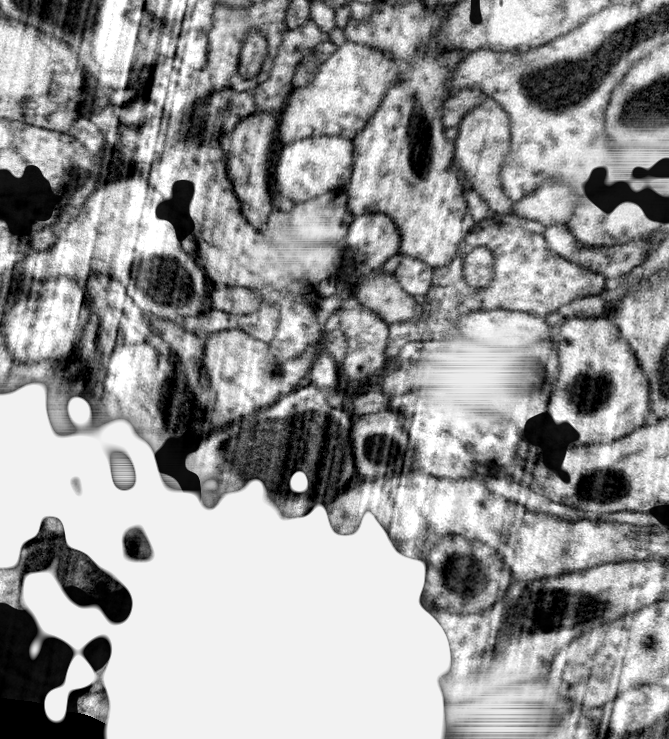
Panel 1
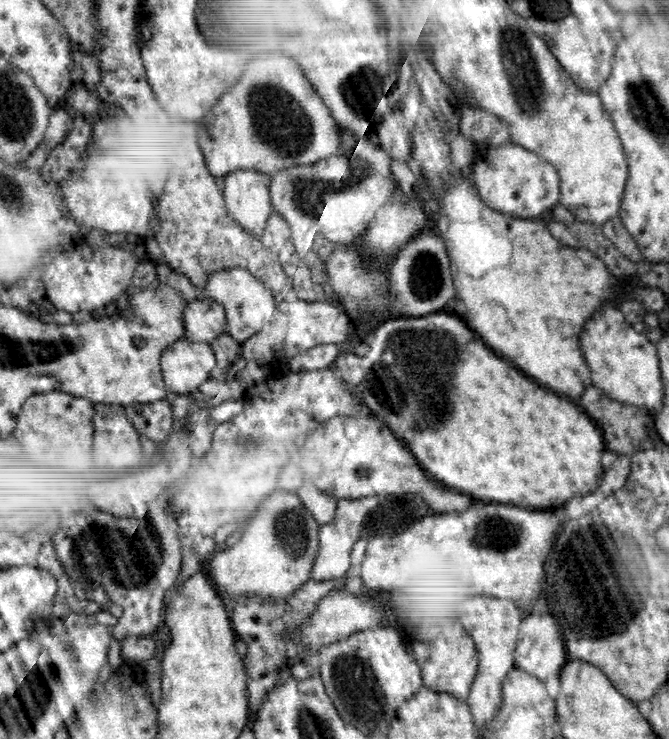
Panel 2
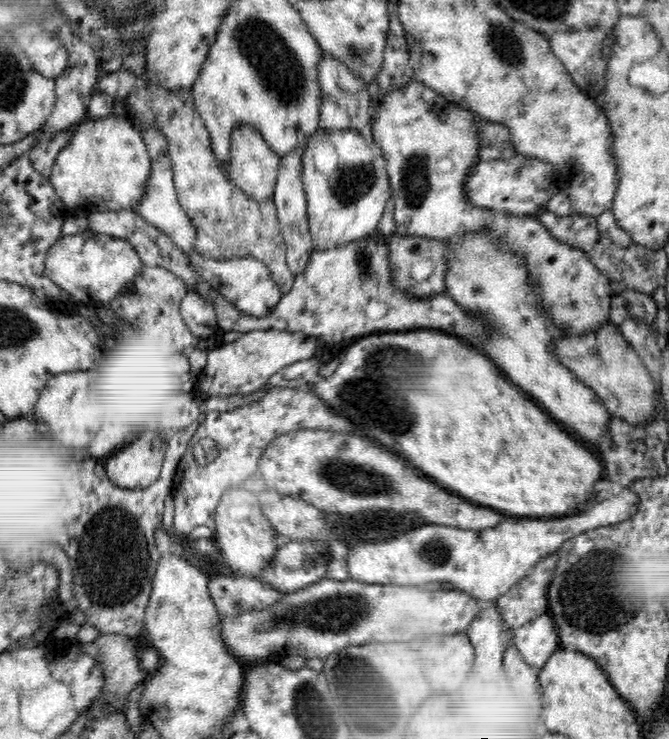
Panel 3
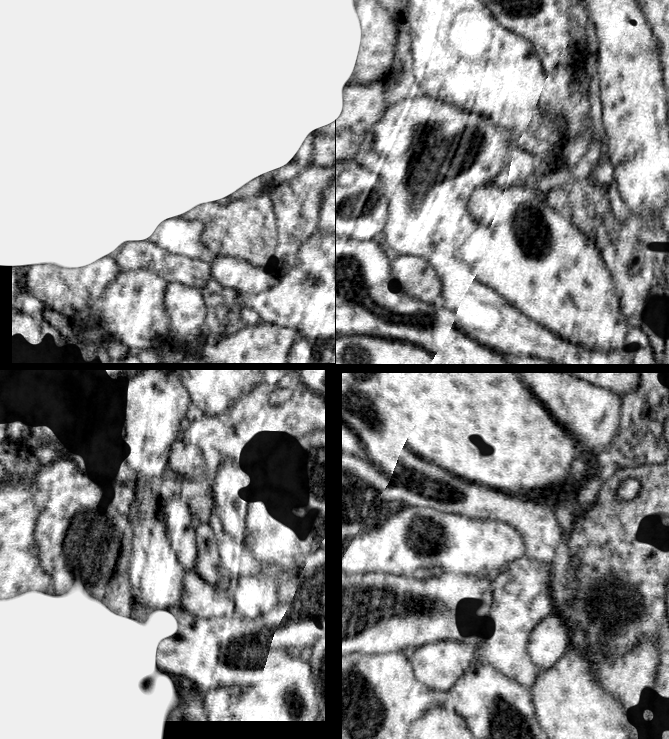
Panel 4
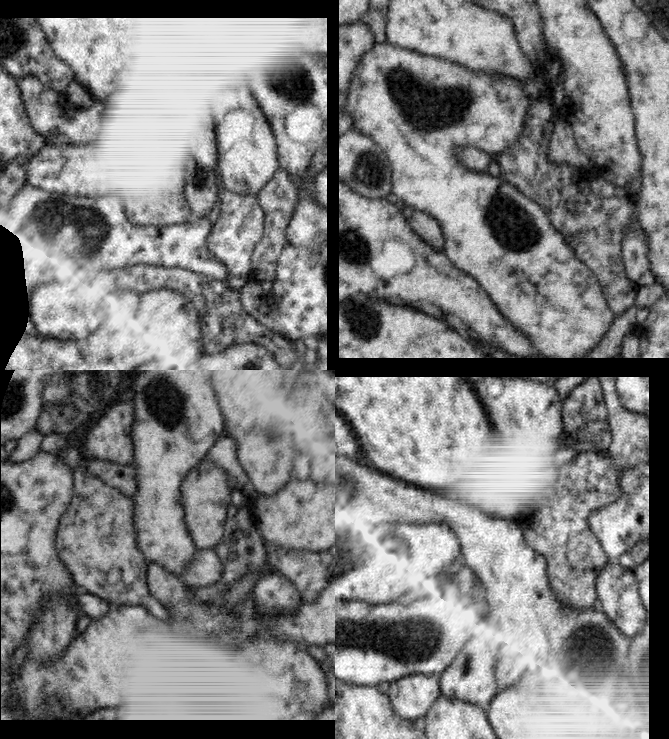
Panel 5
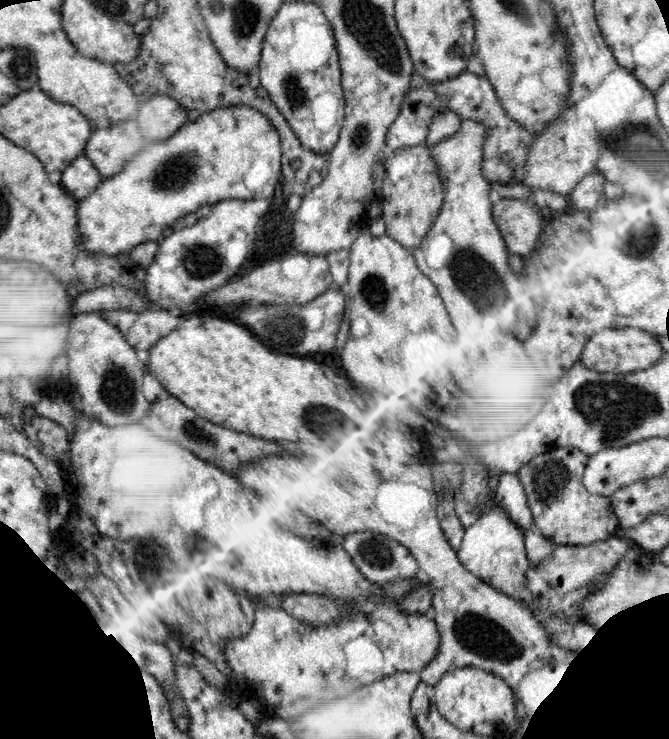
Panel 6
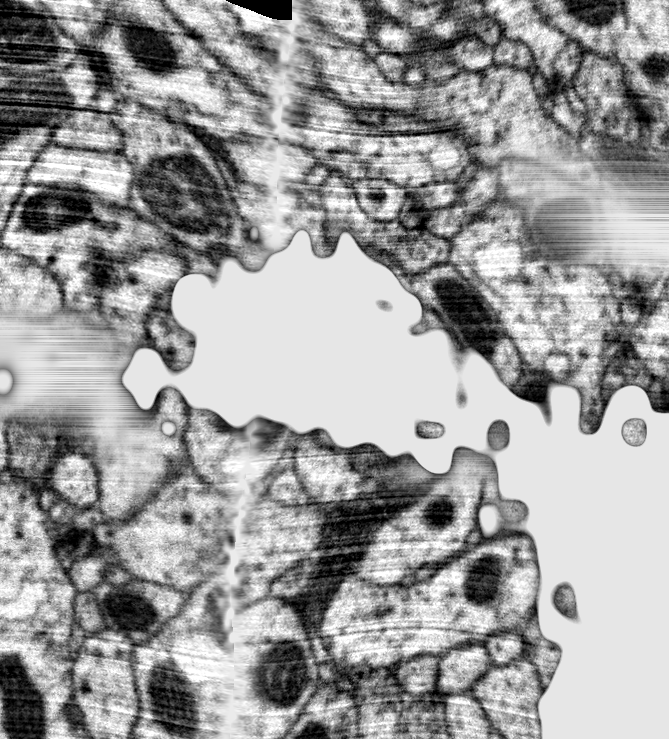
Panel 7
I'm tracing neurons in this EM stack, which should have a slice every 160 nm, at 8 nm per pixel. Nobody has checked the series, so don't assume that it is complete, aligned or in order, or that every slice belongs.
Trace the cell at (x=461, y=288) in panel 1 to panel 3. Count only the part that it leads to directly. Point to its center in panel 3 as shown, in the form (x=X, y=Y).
(x=225, y=222)

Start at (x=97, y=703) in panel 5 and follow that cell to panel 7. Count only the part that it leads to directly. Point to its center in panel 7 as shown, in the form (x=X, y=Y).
(x=105, y=690)

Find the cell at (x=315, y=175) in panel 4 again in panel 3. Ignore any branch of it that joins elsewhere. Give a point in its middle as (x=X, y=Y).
(x=290, y=201)

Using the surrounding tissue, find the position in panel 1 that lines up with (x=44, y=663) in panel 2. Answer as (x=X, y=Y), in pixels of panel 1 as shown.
(x=91, y=22)

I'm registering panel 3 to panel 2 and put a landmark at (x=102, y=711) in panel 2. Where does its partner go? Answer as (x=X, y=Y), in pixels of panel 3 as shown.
(x=85, y=732)

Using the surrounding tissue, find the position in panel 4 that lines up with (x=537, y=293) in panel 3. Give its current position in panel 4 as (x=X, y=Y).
(x=544, y=289)

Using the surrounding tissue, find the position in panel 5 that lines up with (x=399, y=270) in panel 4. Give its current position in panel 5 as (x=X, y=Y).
(x=409, y=233)

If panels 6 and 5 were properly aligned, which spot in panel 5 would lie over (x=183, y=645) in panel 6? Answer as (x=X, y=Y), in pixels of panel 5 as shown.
(x=587, y=166)

